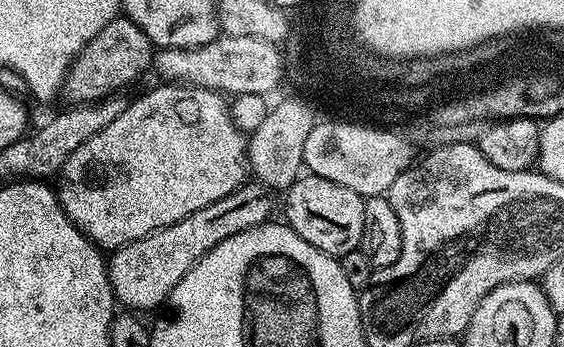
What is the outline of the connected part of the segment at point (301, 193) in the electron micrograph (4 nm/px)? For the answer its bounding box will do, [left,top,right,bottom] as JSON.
[284,175,365,259]

